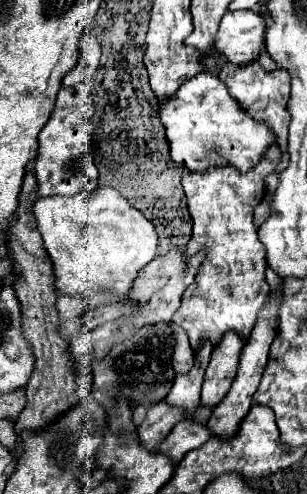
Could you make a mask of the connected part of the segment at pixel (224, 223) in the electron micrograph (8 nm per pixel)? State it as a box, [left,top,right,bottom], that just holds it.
[175,146,281,350]

